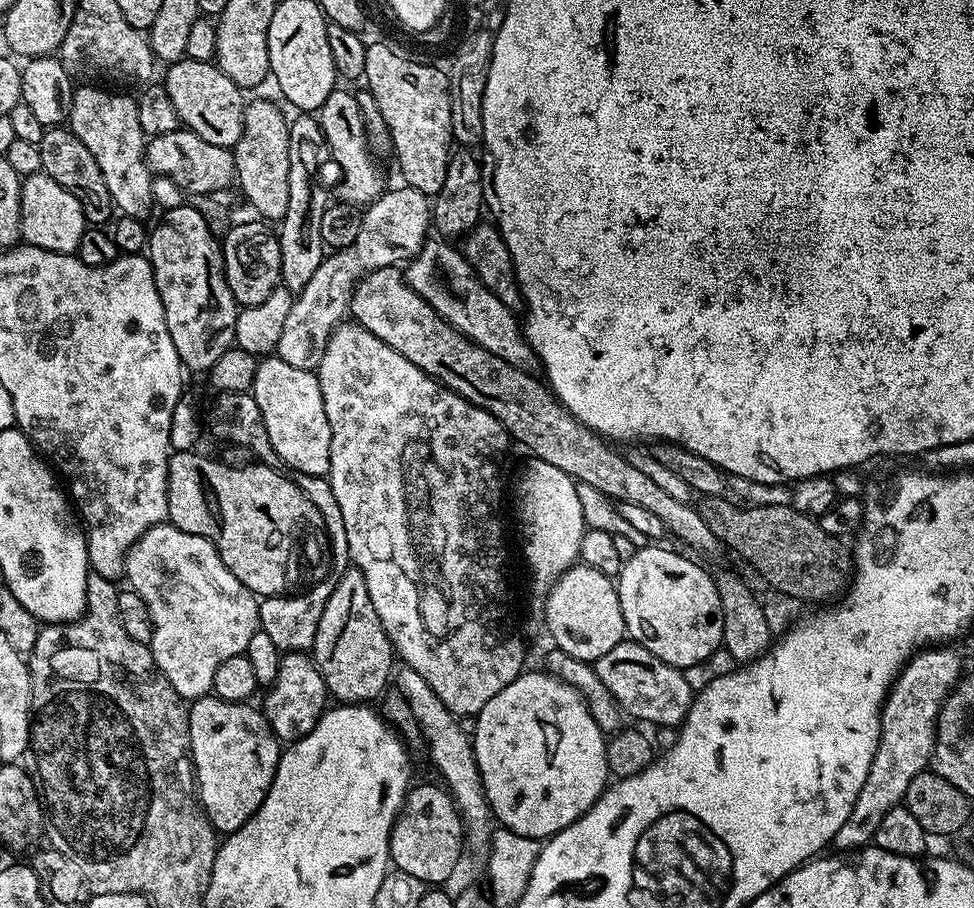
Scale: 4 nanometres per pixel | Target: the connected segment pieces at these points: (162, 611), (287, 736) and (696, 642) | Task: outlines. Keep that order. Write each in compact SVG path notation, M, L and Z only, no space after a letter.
M170 522L155 524L134 546L128 549L124 557L124 576L128 580L127 587L137 592L146 602L146 610L150 610L152 619L152 657L156 663L156 671L170 682L173 690L181 700L191 702L200 696L212 692L214 673L218 666L226 662L226 658L243 656L250 646L250 638L260 631L260 600L222 562L216 547L206 538L198 534L186 534L186 530L178 530Z
M286 652L281 655L278 678L267 685L265 692L268 693L264 696L262 711L266 722L270 722L270 730L274 730L277 740L281 742L300 740L310 734L330 700L328 687L316 669L316 661L303 652Z
M664 546L637 548L634 558L623 561L620 575L615 581L618 590L618 602L622 606L624 631L636 643L646 646L654 658L662 658L670 666L689 670L695 664L708 660L717 651L721 651L724 635L722 634L722 602L718 598L716 581L713 573L707 572L700 564L691 560L691 555L683 556L680 552L671 552Z

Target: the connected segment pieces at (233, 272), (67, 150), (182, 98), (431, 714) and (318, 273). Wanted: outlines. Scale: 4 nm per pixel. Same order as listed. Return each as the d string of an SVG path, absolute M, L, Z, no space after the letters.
M256 218L251 219L245 224L233 223L232 229L222 237L226 282L230 286L230 294L234 294L236 303L241 309L266 302L270 292L282 284L280 278L282 254L279 239L273 233L272 236L268 233L267 223Z
M57 126L45 130L39 146L42 154L42 172L78 200L89 225L107 225L114 216L110 190L106 190L106 178L102 178L102 170L98 170L98 162L94 162L94 154L86 150L82 138L78 138L67 126Z
M173 60L167 68L162 83L181 125L214 146L235 149L244 125L246 99L242 89L230 82L228 75L211 60Z
M397 667L394 684L400 687L397 688L399 695L408 701L419 735L424 735L424 740L428 743L428 756L432 759L437 774L441 776L439 779L443 787L447 788L449 796L456 802L456 808L464 822L464 847L467 855L487 857L494 831L494 817L484 793L478 762L474 758L471 735L466 728L464 732L463 726L460 725L463 723L444 705L442 698L438 698L438 694L434 694L434 690L426 686L426 678L422 678L422 674L418 674L413 668Z
M389 187L377 200L373 200L367 205L367 208L361 213L357 237L354 238L350 246L325 255L324 260L314 270L313 277L303 287L302 292L295 297L275 349L276 355L282 358L284 362L289 363L290 366L308 371L315 369L316 365L320 363L333 330L345 319L351 307L356 285L374 270L403 265L405 262L411 261L413 256L424 249L424 245L430 236L430 233L428 233L428 228L430 232L429 197L423 196L422 193L413 188L399 187Z

